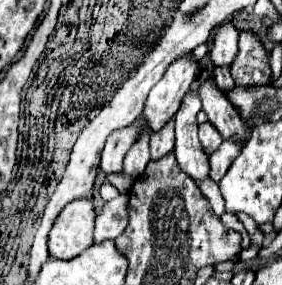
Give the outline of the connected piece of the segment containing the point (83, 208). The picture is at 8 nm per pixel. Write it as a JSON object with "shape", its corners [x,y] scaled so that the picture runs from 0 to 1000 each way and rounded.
{"shape":[[[309,695],[245,709],[174,814],[174,891],[188,905],[266,905],[330,856],[337,730]]]}

